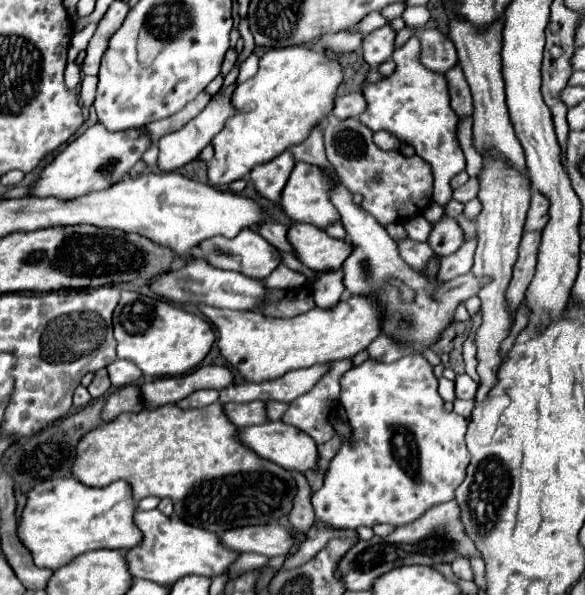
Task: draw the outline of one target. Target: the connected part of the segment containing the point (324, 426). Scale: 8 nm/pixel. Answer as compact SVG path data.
M347 358L341 362L329 362L329 366L331 368L327 370L327 376L323 376L311 392L303 394L299 400L293 400L287 414L283 416L283 422L307 432L317 444L325 444L335 436L327 412L337 400L339 380L353 366L353 360Z

